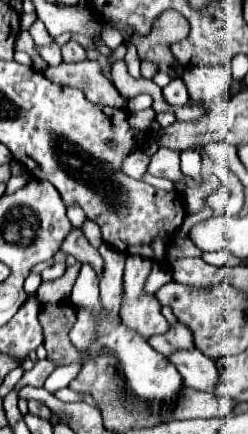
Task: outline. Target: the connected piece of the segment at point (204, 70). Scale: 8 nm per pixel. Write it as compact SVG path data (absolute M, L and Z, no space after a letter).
M196 65L194 69L188 69L182 79L192 101L208 103L218 97L218 93L226 93L230 75L232 69L228 65Z

